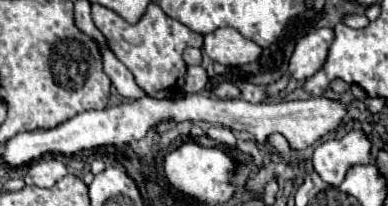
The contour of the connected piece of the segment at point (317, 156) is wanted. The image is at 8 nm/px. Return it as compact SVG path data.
M351 130L341 140L325 140L313 152L315 172L331 186L339 186L351 166L371 162L371 142L363 130Z

